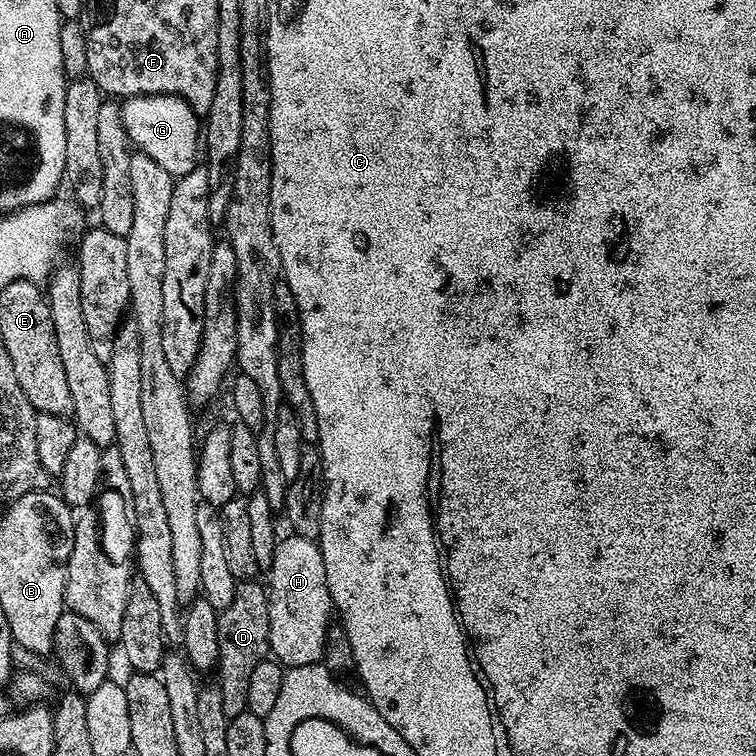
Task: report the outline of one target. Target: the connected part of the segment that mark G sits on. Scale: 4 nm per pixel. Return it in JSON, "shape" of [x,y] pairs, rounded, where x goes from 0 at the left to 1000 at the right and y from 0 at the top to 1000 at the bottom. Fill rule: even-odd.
{"shape":[[[171,127],[159,138],[159,160],[164,164],[171,187],[181,190],[179,194],[184,200],[204,209],[228,234],[245,233],[261,222],[259,205],[267,201],[267,159],[259,144],[238,127]]]}

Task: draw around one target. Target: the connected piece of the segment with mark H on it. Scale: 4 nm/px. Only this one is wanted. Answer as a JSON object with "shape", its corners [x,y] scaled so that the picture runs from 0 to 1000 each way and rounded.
{"shape":[[[381,706],[377,714],[374,710],[365,721],[352,762],[358,866],[381,884],[425,877],[429,851],[434,848],[434,819],[440,819],[442,806],[422,718],[390,706]]]}

